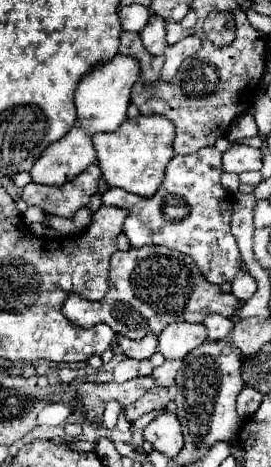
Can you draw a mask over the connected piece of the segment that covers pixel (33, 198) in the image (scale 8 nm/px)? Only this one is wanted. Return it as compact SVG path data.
M89 165L85 173L65 183L63 187L47 187L29 183L21 191L21 199L27 205L37 205L45 215L73 217L81 207L85 207L91 195L97 193L97 181L101 179L101 171L97 165Z

